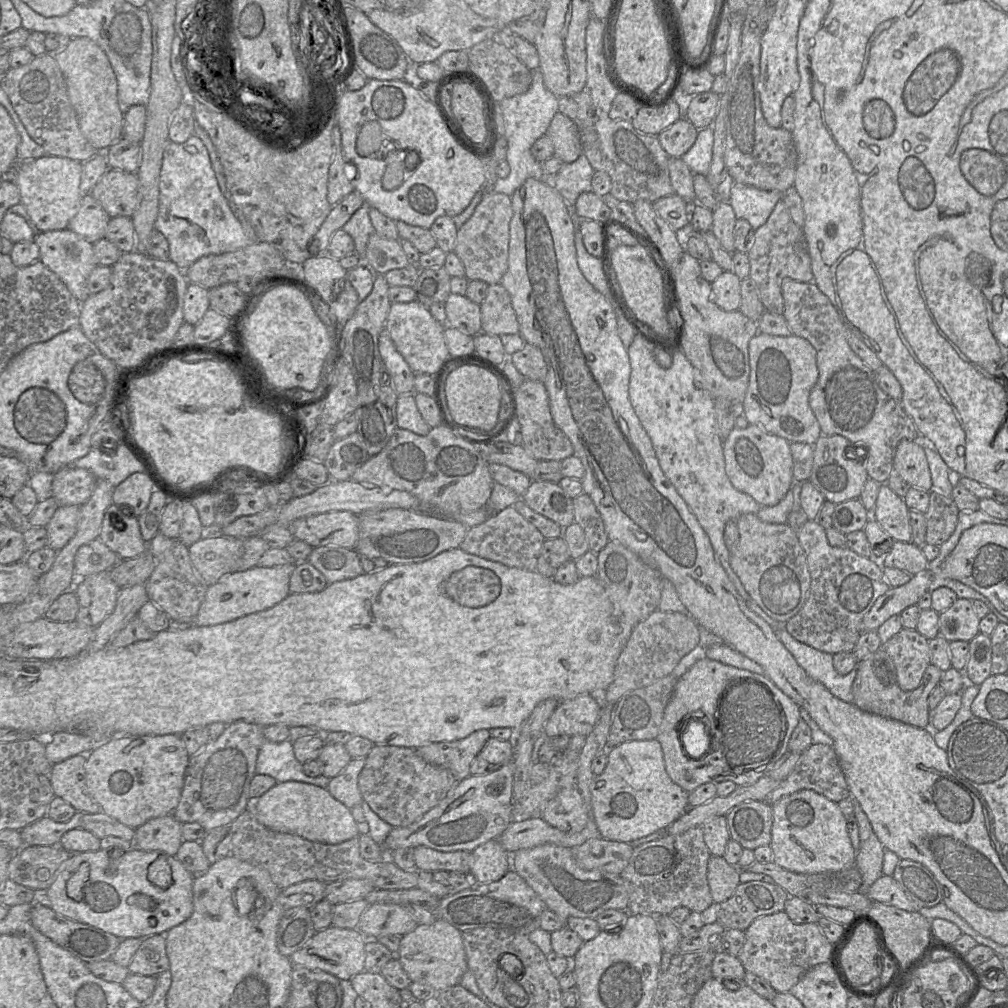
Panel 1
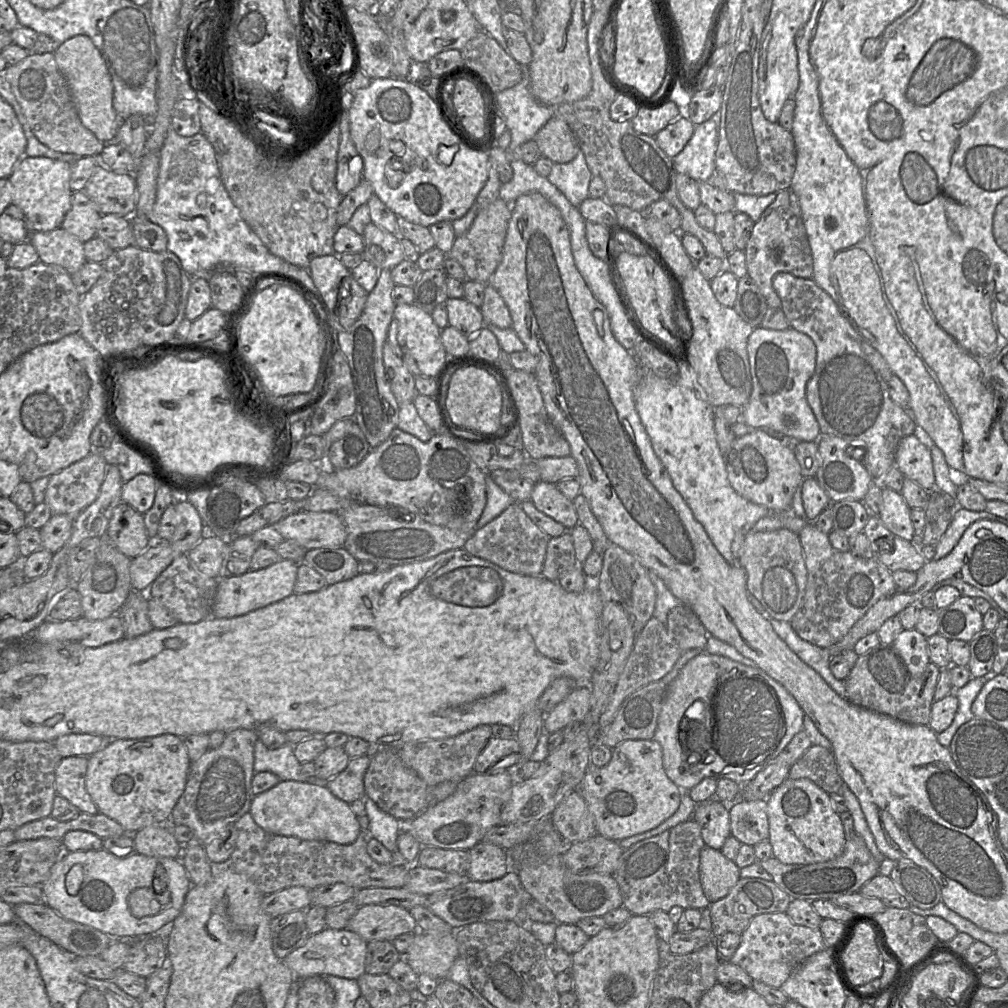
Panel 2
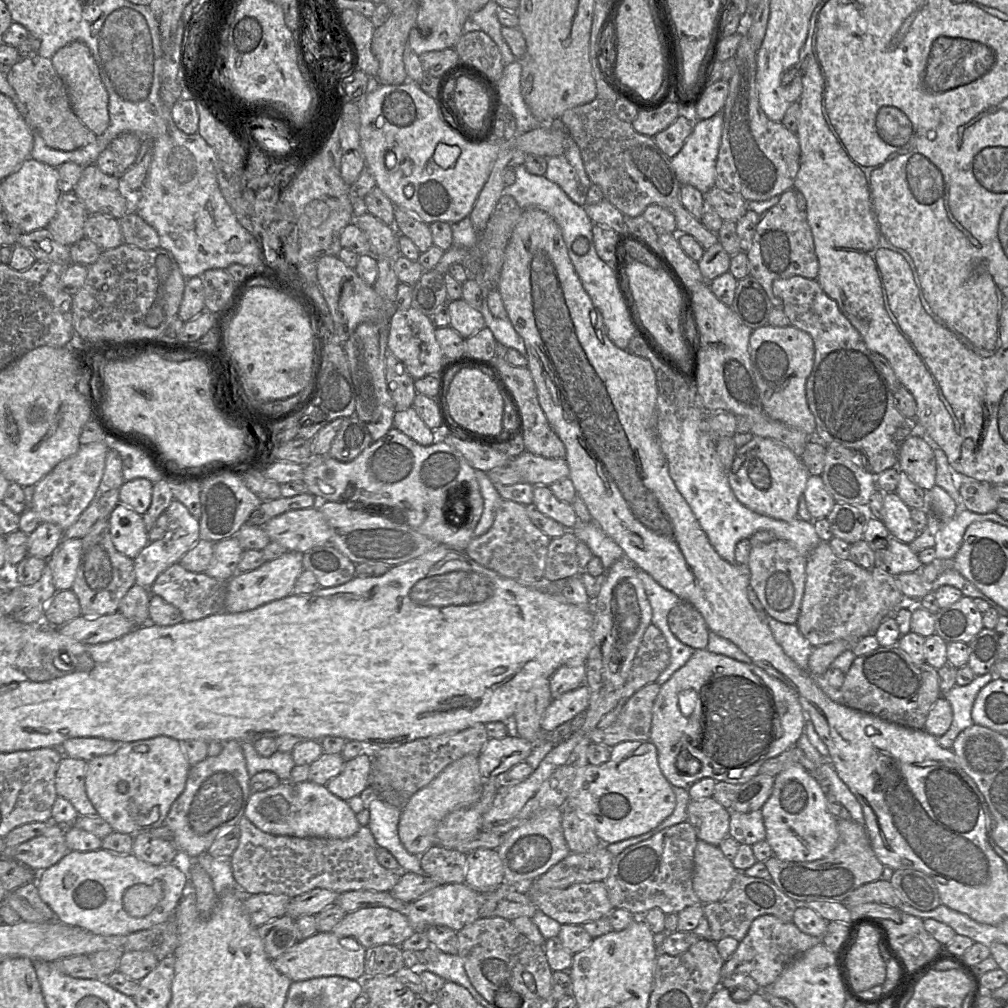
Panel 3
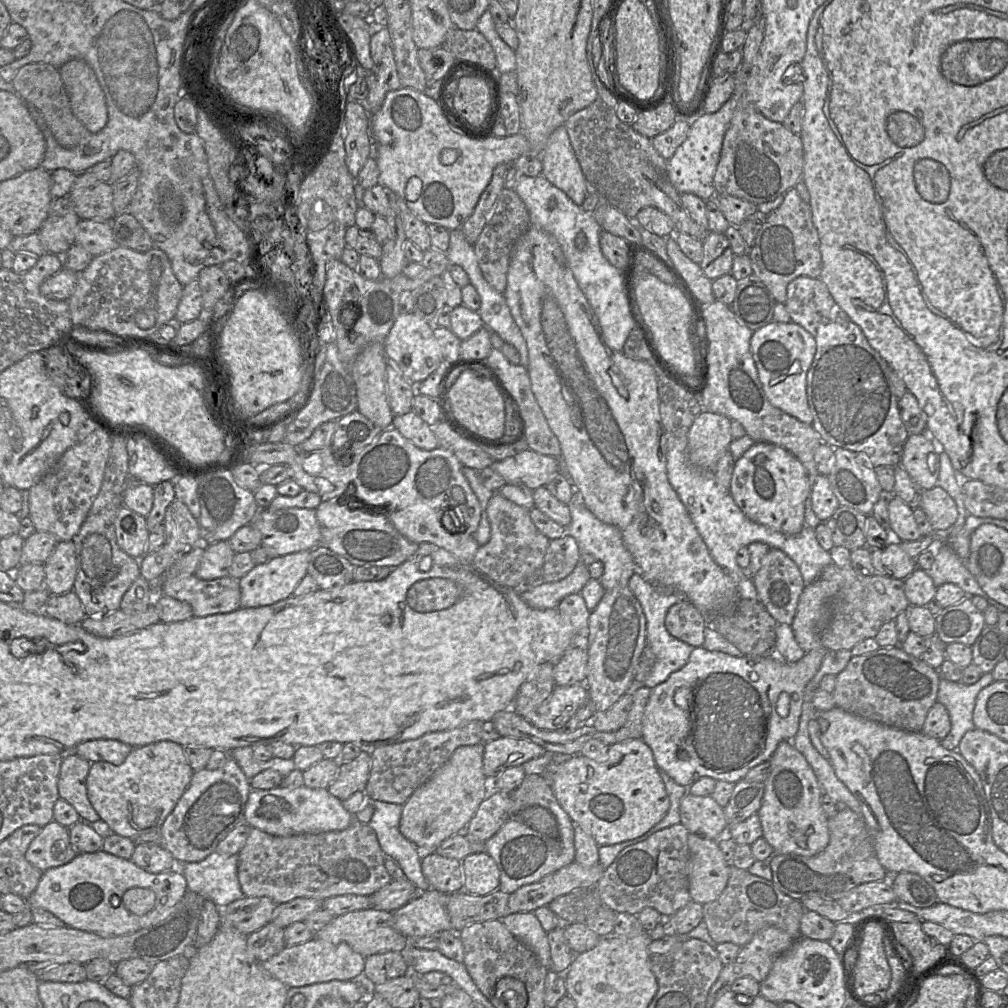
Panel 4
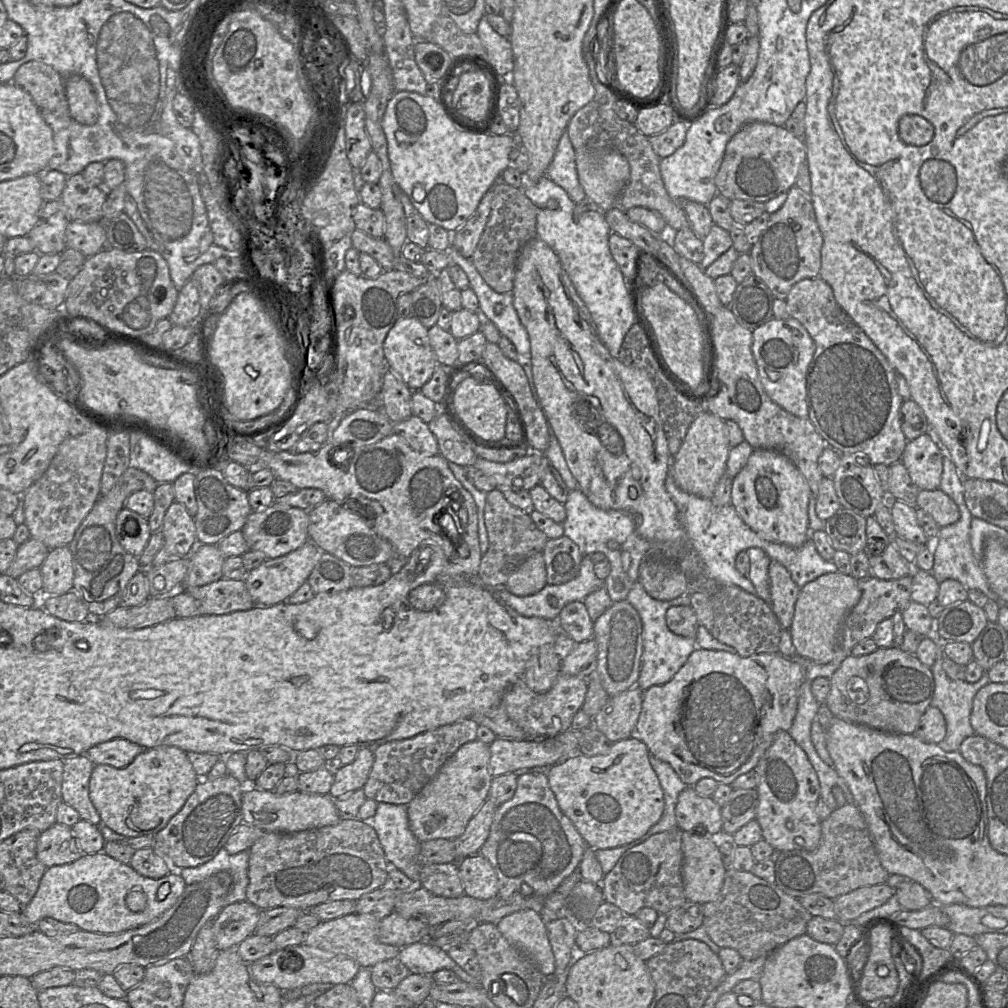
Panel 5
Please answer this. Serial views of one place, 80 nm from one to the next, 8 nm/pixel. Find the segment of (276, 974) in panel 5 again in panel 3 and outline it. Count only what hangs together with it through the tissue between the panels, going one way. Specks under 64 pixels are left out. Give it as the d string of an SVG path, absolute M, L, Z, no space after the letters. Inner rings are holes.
M317 932L297 942L272 962L275 969L292 982L328 976L357 980L364 974L365 953L366 948L352 937L338 937L332 932Z

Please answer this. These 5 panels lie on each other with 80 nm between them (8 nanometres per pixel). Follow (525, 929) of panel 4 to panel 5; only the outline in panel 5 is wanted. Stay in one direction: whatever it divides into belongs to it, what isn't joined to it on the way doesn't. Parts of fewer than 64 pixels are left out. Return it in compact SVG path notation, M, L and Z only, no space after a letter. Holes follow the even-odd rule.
M525 909L511 913L499 920L497 927L502 935L520 949L544 976L556 973L546 924L539 911Z

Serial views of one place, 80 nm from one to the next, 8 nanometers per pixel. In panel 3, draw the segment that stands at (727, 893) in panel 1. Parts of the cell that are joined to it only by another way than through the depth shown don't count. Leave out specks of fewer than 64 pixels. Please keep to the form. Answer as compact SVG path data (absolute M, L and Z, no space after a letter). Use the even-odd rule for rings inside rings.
M698 840L694 850L693 890L702 904L720 900L737 872L718 846Z

